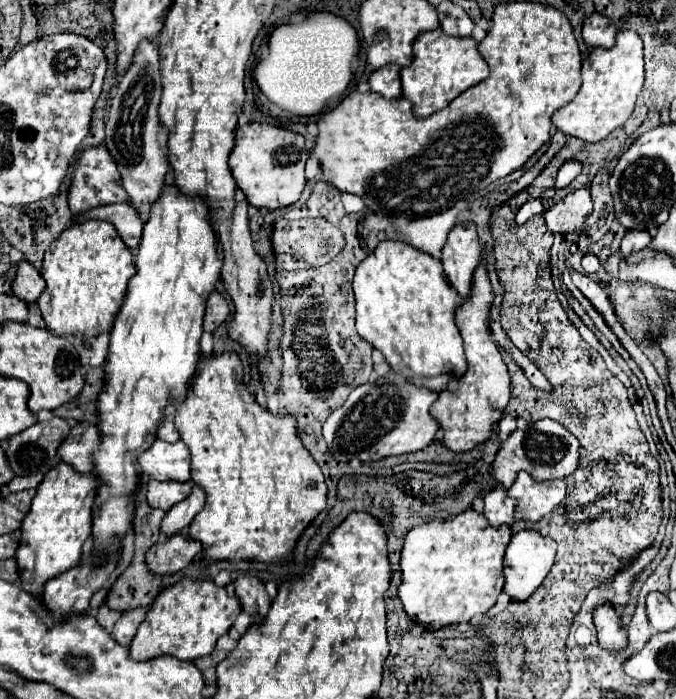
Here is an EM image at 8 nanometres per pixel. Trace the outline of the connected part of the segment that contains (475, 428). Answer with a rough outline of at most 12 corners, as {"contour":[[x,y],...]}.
{"contour":[[485,262],[457,308],[467,372],[431,406],[441,444],[469,452],[491,438],[509,374],[489,332]]}

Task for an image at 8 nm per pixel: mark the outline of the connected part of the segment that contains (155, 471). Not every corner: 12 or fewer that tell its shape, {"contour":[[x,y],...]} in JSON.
{"contour":[[155,440],[139,456],[155,480],[189,482],[189,448]]}

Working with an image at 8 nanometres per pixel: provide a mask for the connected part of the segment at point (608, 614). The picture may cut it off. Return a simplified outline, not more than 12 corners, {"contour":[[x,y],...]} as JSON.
{"contour":[[599,606],[593,614],[603,650],[627,648],[627,632],[615,608]]}

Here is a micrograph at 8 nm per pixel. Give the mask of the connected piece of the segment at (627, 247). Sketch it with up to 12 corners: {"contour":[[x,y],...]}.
{"contour":[[629,230],[621,240],[621,254],[645,248],[649,232]]}

